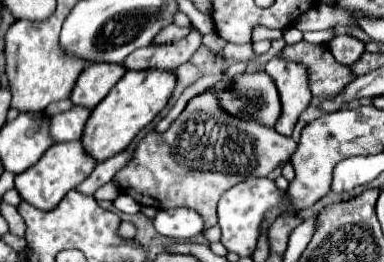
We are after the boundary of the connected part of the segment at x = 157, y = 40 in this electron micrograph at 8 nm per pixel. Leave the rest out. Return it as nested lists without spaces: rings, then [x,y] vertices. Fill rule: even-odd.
[[[166,25],[152,41],[152,45],[168,45],[168,43],[176,43],[180,39],[186,37],[186,29],[184,27],[176,27],[176,25]]]

